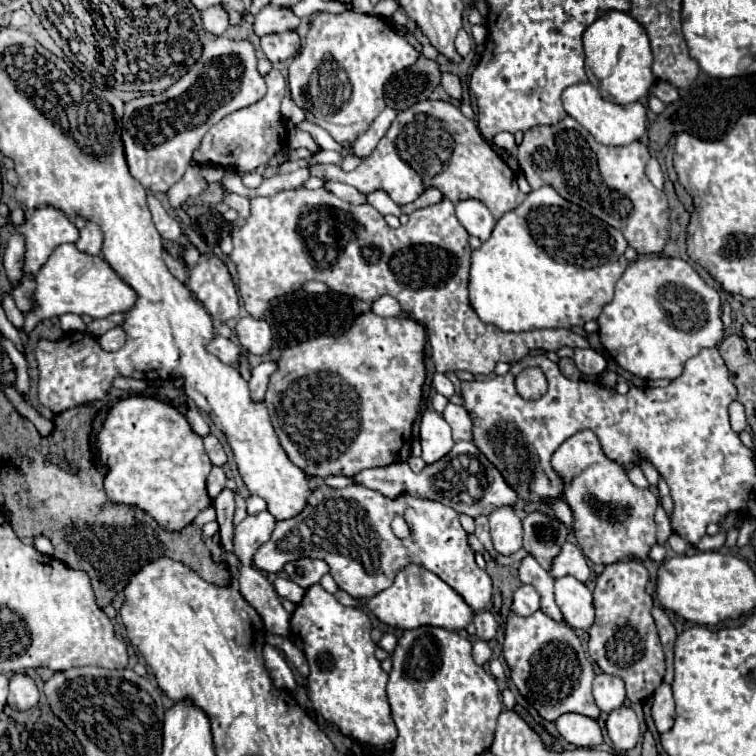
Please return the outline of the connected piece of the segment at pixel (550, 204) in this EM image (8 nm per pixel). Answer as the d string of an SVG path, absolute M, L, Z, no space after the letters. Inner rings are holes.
M543 185L541 189L531 191L531 193L525 197L525 201L523 201L515 211L505 213L505 215L497 221L497 225L495 225L491 237L489 237L477 251L471 253L469 299L471 299L471 305L473 305L475 313L479 315L481 321L491 323L491 325L497 325L497 327L503 329L503 331L515 331L515 333L517 333L517 331L531 331L531 329L545 329L545 327L565 327L565 329L569 329L569 327L575 327L575 325L585 325L587 321L597 319L599 313L601 313L601 309L603 309L607 303L611 303L615 283L619 281L619 277L623 275L623 271L625 271L625 267L627 267L627 261L625 261L623 251L625 251L625 237L623 237L621 231L617 231L615 227L611 227L611 225L603 223L601 219L593 217L591 213L587 213L587 211L581 209L579 205L569 203L569 201L563 199L551 185Z

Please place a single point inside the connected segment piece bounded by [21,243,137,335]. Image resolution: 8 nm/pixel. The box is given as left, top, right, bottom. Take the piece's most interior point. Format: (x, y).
(71, 281)

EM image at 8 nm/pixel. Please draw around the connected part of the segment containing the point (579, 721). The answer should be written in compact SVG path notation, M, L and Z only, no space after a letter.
M579 713L561 715L557 719L557 731L563 735L567 743L577 747L597 747L599 743L603 743L601 723L587 715Z

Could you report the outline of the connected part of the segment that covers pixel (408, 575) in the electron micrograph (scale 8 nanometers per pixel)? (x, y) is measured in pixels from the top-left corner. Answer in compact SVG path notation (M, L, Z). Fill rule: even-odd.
M415 563L401 569L389 589L371 597L369 609L377 615L381 623L395 629L415 629L421 625L433 625L433 627L459 631L465 629L475 617L475 611L465 603L465 599L453 587L449 587L435 573Z

